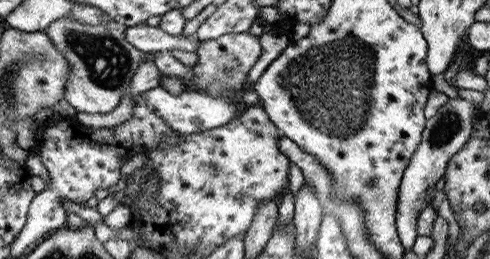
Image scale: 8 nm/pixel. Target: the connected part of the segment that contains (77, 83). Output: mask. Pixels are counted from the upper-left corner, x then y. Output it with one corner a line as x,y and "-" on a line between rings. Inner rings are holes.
61,17
45,29
44,33
51,39
55,49
61,51
70,65
63,99
76,112
105,114
120,106
141,59
141,52
126,40
126,28
114,20
101,25
86,25
69,17

